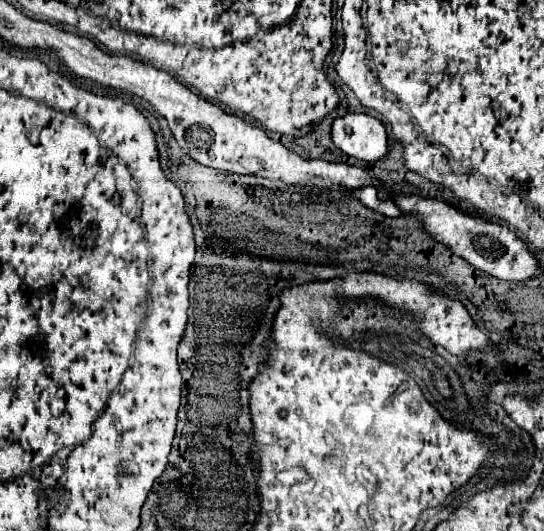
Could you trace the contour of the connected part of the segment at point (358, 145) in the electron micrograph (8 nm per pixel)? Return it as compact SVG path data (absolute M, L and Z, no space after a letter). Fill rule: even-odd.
M367 114L339 116L333 120L331 138L339 150L357 160L375 162L387 154L385 126Z

